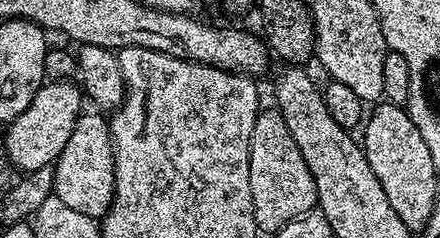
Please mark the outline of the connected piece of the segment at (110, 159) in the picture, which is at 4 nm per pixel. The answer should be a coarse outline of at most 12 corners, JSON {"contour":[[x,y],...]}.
{"contour":[[80,115],[53,195],[102,218],[115,197],[108,117]]}

